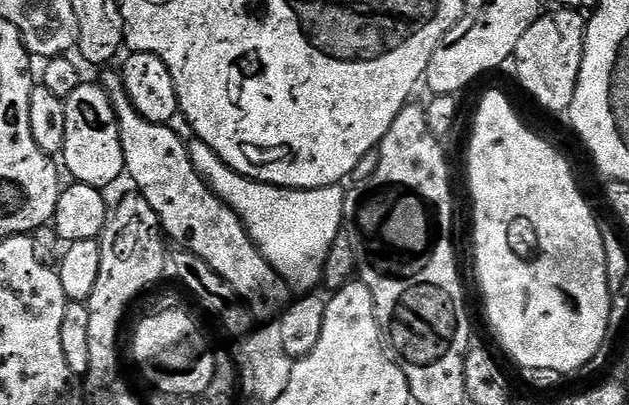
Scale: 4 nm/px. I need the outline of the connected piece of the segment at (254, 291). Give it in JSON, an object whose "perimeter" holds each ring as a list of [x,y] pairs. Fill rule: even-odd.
{"perimeter":[[[118,72],[107,73],[101,84],[111,96],[119,120],[119,134],[123,148],[123,167],[131,176],[134,188],[153,207],[162,232],[168,242],[176,241],[180,250],[197,255],[229,283],[239,300],[247,306],[252,318],[267,321],[278,318],[288,304],[289,287],[277,275],[274,267],[251,242],[243,221],[215,192],[203,182],[203,177],[189,159],[187,141],[174,133],[171,125],[149,123],[135,108],[123,90]]]}

